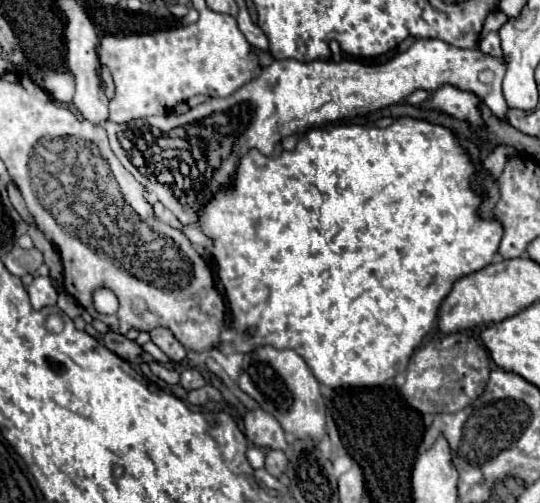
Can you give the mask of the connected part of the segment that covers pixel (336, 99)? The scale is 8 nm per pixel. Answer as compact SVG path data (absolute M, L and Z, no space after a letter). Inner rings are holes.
M417 40L407 52L377 66L365 66L355 60L273 60L255 82L249 82L235 94L227 98L211 98L205 104L191 108L183 118L171 118L175 126L183 126L181 130L167 130L167 134L161 134L159 138L143 128L145 124L141 122L131 122L125 136L123 130L127 130L127 124L105 122L105 130L111 150L135 180L151 188L183 224L195 226L195 210L231 180L239 158L251 148L271 156L279 136L283 138L325 122L369 114L401 102L419 88L433 92L443 84L479 94L487 108L499 120L505 120L509 108L501 94L503 74L503 58L491 58L481 50L455 48L443 40ZM119 138L123 138L123 144ZM167 182L175 182L177 186Z

